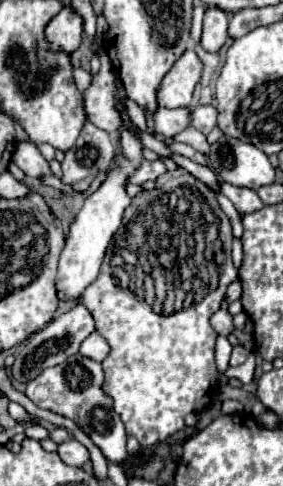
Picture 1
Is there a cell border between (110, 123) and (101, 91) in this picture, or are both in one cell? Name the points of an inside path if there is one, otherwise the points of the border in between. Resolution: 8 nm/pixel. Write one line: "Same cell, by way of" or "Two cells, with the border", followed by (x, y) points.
Same cell, by way of (102, 107)

